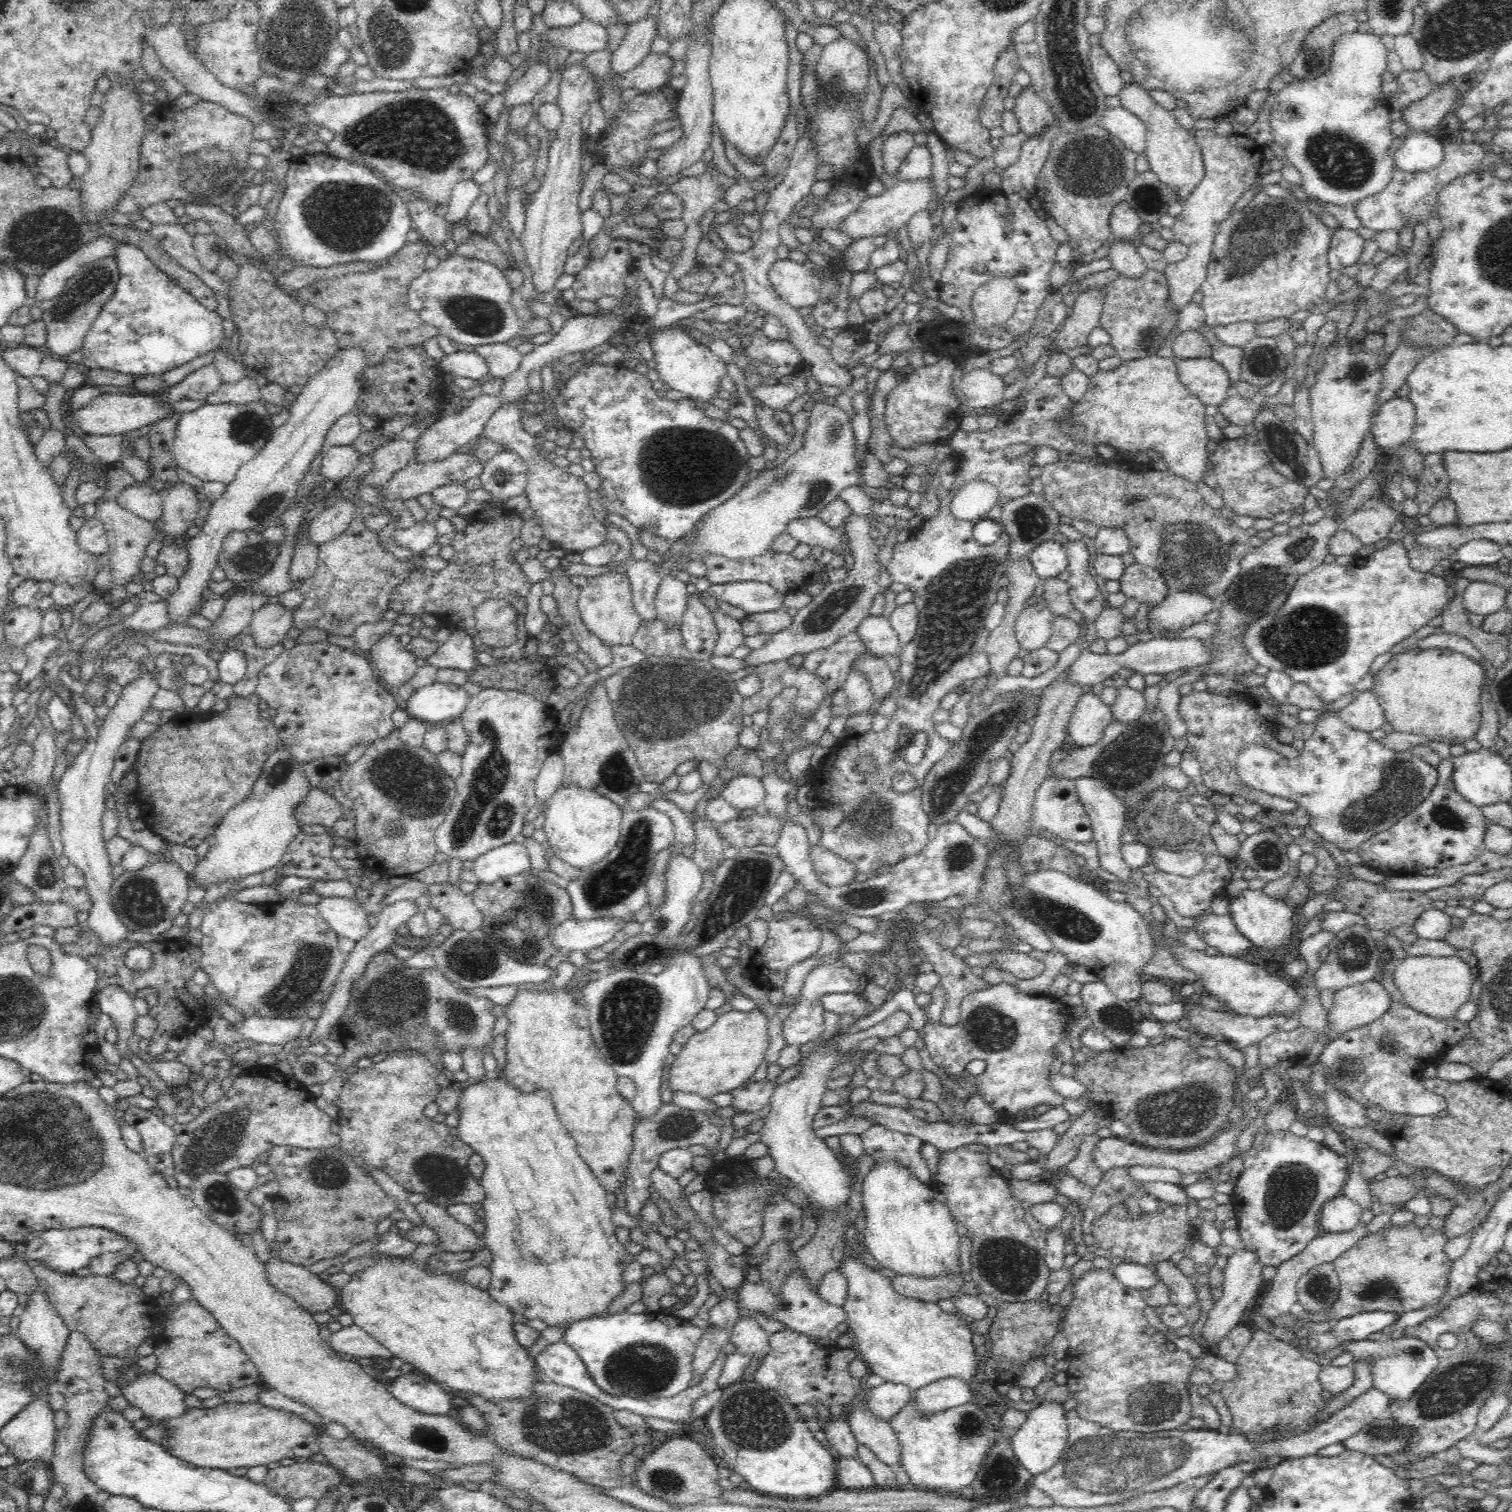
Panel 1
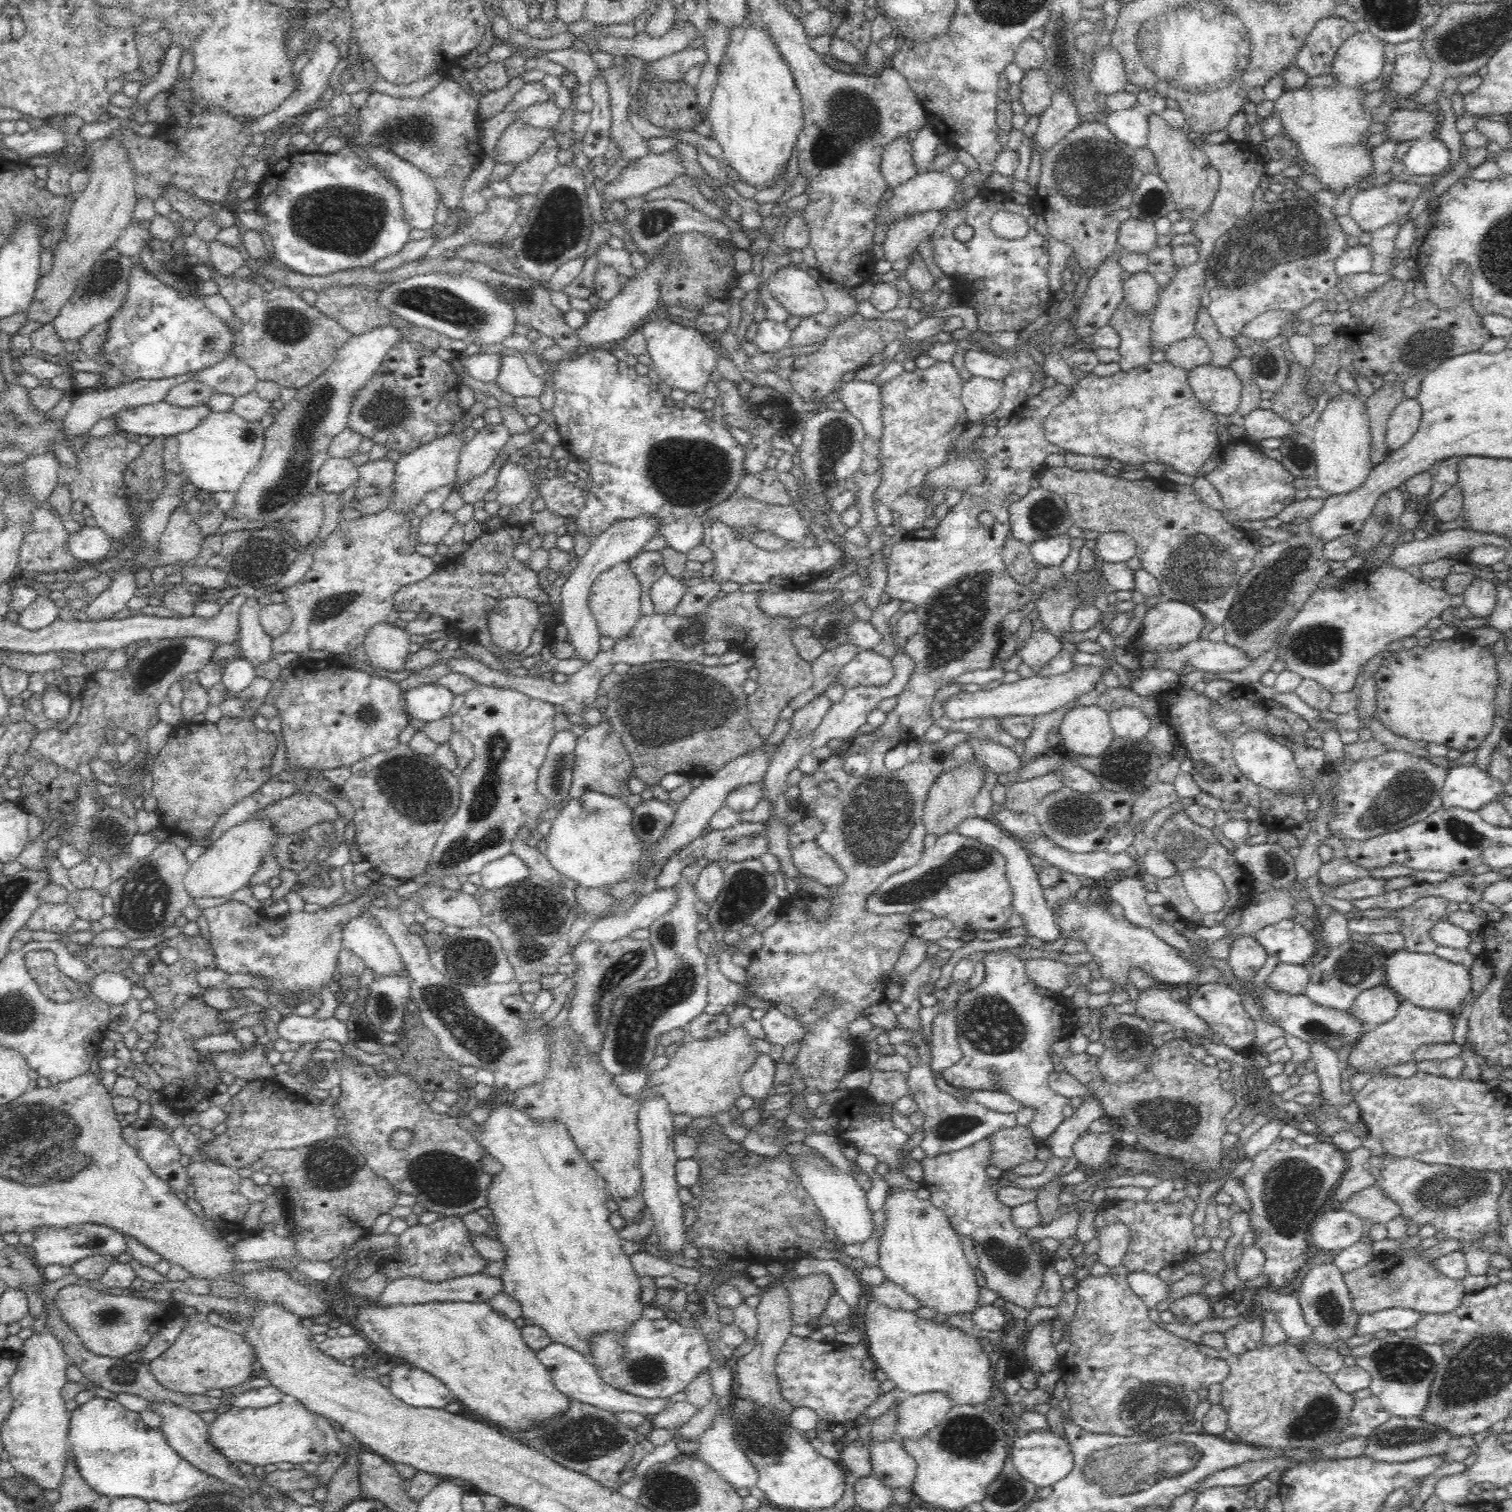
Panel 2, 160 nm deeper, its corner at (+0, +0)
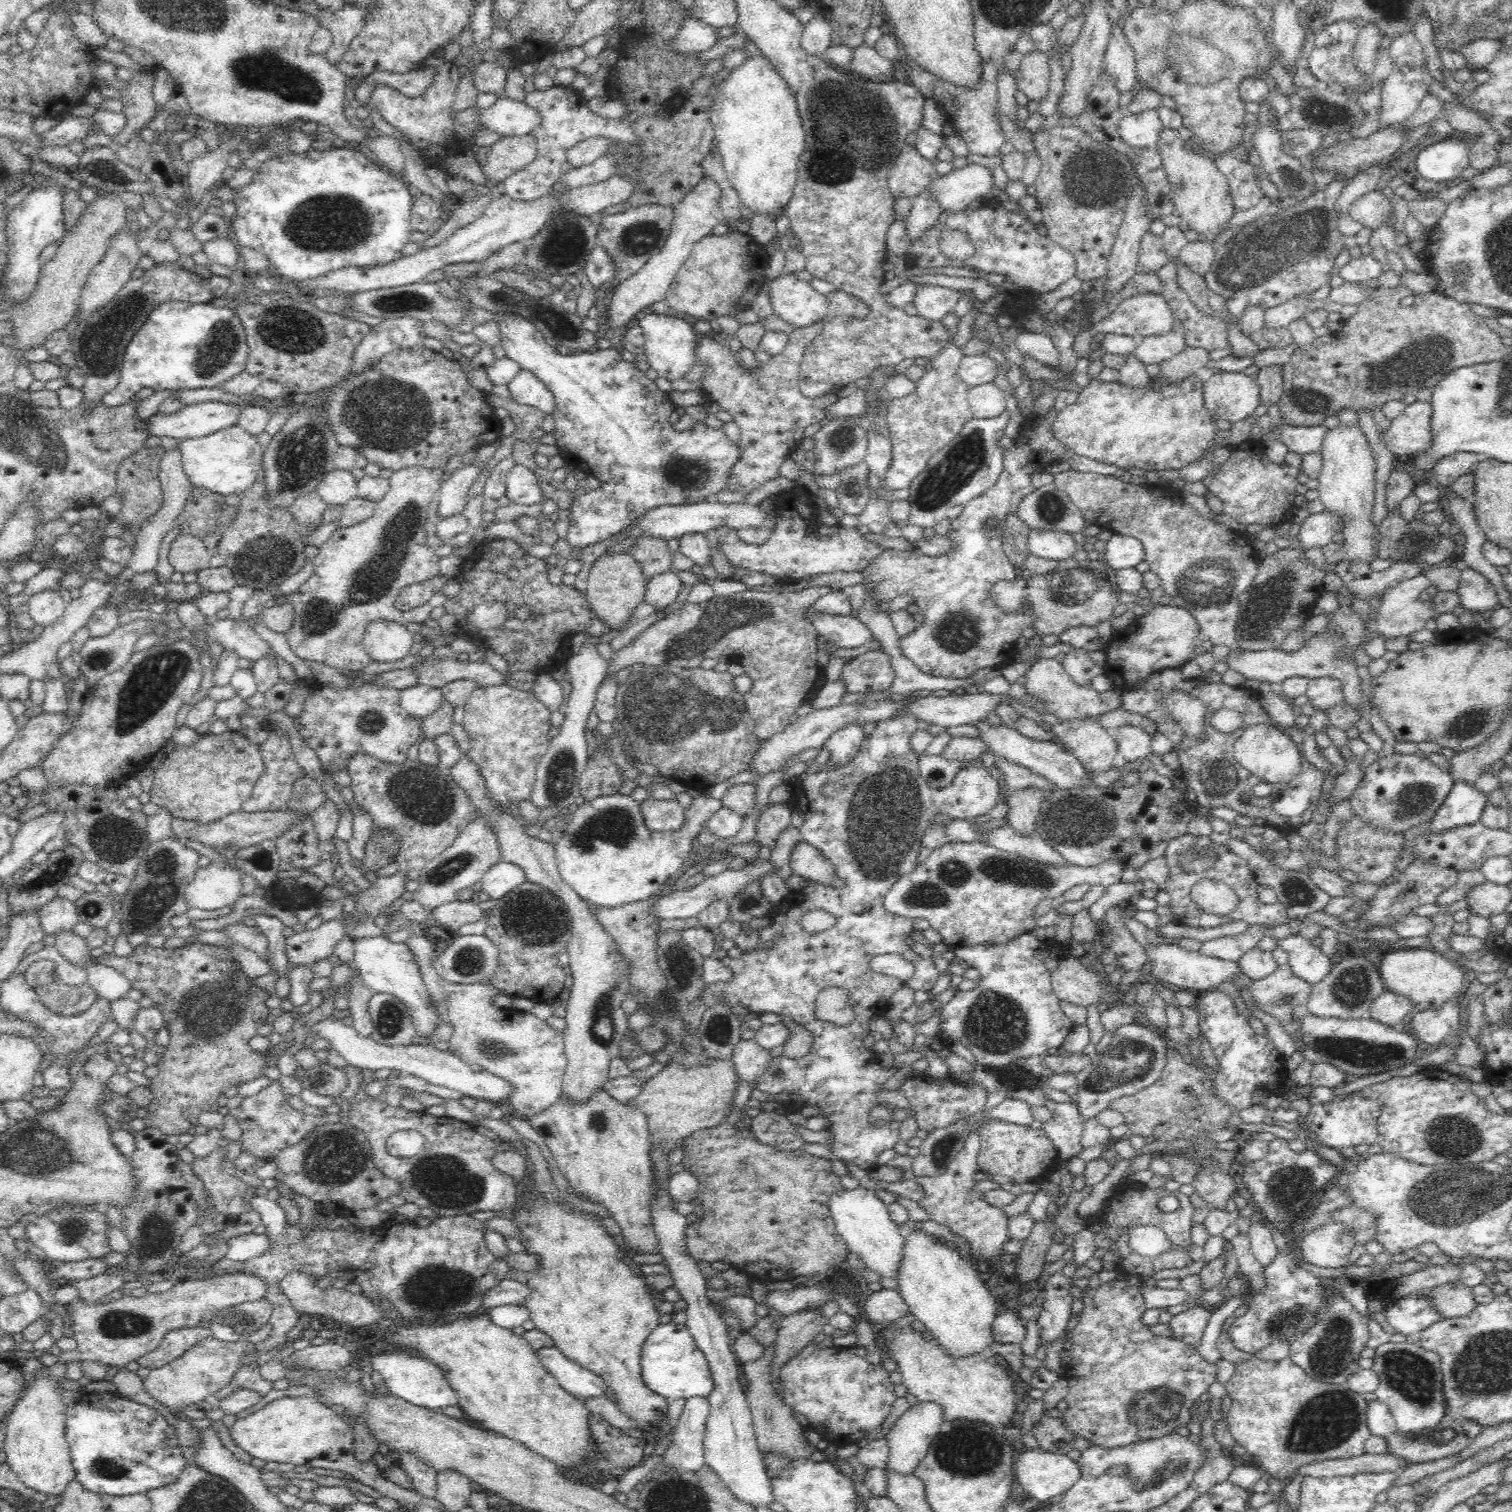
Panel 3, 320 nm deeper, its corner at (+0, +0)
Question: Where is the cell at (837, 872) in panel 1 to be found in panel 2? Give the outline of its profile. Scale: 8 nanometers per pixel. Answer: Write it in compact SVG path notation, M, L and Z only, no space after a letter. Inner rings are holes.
M815 840L795 846L791 850L791 857L795 870L801 876L808 877L829 888L844 883L844 872Z

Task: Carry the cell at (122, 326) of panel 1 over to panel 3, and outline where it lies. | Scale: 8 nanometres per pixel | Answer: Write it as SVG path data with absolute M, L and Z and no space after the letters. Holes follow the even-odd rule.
M184 301L162 303L131 338L119 384L104 396L102 404L110 408L121 406L144 388L153 392L222 388L246 372L248 353L246 331L233 307L192 305Z

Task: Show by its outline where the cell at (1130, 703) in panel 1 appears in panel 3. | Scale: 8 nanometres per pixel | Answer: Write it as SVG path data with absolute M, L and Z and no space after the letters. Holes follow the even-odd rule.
M1133 725L1118 727L1117 754L1121 763L1147 762L1152 750L1151 737Z

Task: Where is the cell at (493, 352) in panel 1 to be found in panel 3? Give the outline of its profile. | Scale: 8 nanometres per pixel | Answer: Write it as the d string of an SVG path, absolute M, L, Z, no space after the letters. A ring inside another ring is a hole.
M521 370L512 383L508 384L508 388L514 402L537 408L544 415L554 416L556 398L533 372Z

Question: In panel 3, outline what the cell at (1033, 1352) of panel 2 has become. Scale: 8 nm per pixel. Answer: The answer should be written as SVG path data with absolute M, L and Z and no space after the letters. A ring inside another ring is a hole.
M1062 1271L1051 1274L1045 1281L1043 1305L1036 1320L1040 1341L1044 1345L1060 1339L1072 1317L1073 1297L1070 1293L1070 1283L1071 1279L1065 1277Z

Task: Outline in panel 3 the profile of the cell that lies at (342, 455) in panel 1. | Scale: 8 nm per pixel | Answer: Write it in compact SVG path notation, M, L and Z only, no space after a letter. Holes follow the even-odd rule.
M334 470L320 481L317 493L328 507L340 507L358 497L357 482L351 472Z

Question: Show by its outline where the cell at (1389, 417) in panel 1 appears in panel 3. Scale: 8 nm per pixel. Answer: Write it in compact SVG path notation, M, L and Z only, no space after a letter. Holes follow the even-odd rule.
M1419 402L1408 405L1406 410L1392 421L1390 431L1382 435L1386 447L1394 458L1404 460L1417 454L1426 454L1432 448L1431 403Z

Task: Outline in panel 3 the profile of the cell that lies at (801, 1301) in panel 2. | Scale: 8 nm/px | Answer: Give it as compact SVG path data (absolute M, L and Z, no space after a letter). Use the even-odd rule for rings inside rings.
M802 1311L785 1317L780 1322L773 1358L770 1366L770 1377L775 1394L784 1400L782 1387L782 1370L786 1363L800 1356L802 1350L814 1344L814 1337L820 1334L825 1325L820 1311Z

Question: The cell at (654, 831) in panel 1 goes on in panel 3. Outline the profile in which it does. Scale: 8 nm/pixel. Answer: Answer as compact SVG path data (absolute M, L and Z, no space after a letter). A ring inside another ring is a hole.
M649 796L640 803L641 816L645 825L653 833L675 831L685 823L683 801L678 799L652 798Z

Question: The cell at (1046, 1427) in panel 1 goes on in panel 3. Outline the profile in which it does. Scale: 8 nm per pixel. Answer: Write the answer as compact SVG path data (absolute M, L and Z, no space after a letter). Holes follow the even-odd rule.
M1025 1448L1025 1450L1016 1464L1016 1480L1028 1497L1039 1504L1040 1508L1050 1505L1053 1497L1064 1496L1080 1480L1078 1470L1080 1466L1064 1453L1052 1453L1042 1448L1037 1450Z

